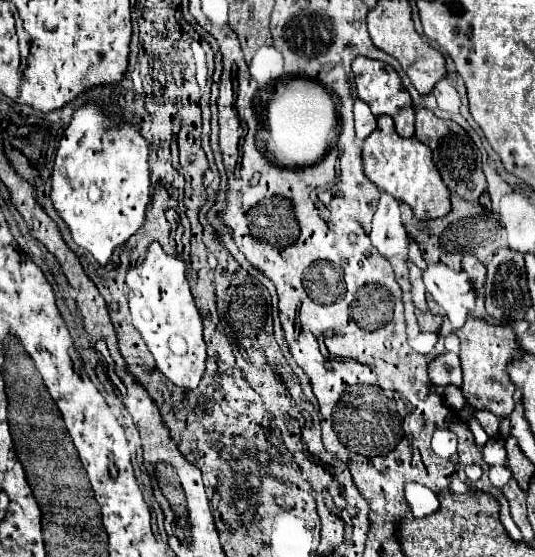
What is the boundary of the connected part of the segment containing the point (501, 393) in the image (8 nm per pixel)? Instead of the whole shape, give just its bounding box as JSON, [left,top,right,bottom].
[455,317,519,439]

